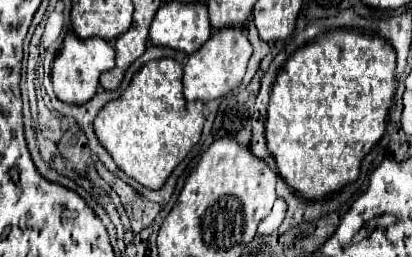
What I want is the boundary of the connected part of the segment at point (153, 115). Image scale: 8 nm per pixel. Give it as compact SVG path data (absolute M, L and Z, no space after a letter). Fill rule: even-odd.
M155 59L149 61L145 67L141 67L125 93L117 97L115 101L107 103L95 119L95 135L101 141L101 145L113 155L117 167L129 175L131 179L139 181L141 185L149 189L161 189L165 179L171 175L171 171L183 161L183 157L197 145L203 125L205 125L205 115L203 115L203 101L187 101L183 97L183 67L175 59Z

